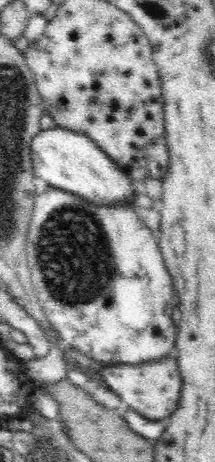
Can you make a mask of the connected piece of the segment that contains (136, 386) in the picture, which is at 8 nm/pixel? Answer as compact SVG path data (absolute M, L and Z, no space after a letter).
M164 355L136 364L118 363L100 367L109 389L122 398L130 408L134 408L146 418L162 418L166 414L172 415L178 402L181 389L181 374L176 358Z

